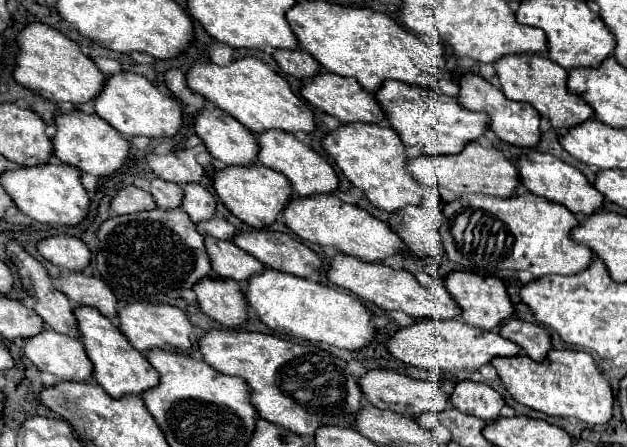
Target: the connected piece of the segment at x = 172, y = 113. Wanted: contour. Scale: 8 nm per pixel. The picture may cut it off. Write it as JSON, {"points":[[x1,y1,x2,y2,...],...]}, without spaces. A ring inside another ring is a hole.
{"points":[[133,72,109,76,103,92,95,98,95,112,125,136,175,136,183,124,179,102,175,98,163,96,147,78]]}

